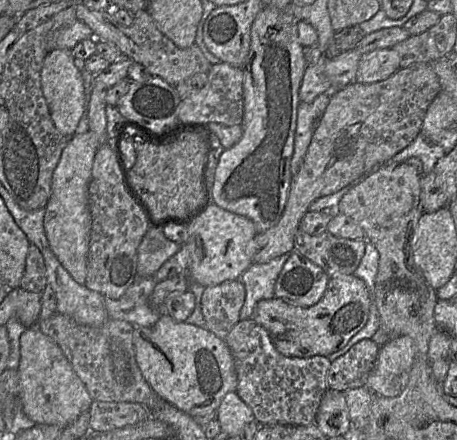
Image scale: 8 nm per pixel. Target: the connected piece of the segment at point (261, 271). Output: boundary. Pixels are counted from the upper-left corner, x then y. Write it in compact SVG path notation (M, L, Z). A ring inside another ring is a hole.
M285 253L266 263L252 263L239 279L245 287L245 300L240 320L251 318L255 305L262 299L273 299L276 279L289 257Z

